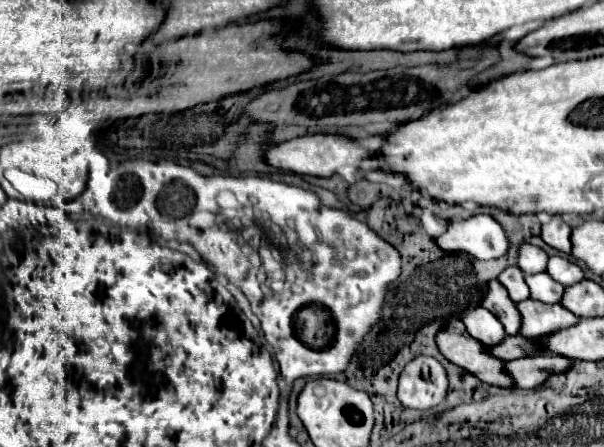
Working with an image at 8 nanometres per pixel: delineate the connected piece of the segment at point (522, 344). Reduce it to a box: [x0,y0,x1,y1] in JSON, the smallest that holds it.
[488,335,538,361]

